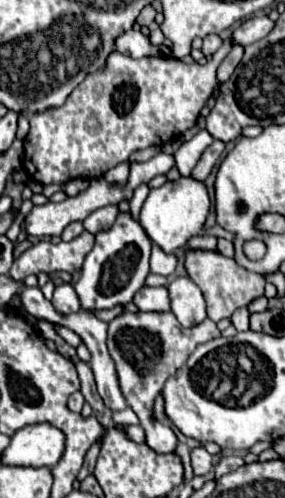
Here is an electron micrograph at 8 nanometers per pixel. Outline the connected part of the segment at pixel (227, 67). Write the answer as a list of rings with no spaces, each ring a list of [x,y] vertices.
[[[233,47],[231,53],[223,59],[223,63],[221,63],[219,69],[217,69],[217,81],[219,81],[219,83],[225,83],[225,81],[231,77],[231,73],[235,71],[235,67],[237,67],[239,61],[241,61],[241,55],[243,55],[243,47]]]

